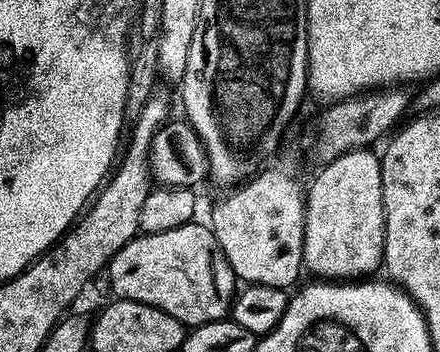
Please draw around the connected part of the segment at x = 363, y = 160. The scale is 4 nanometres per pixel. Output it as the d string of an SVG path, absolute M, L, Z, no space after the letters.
M361 149L359 151L348 151L342 157L323 164L319 168L312 187L307 188L306 204L304 206L304 267L309 276L320 281L360 281L365 277L372 277L377 270L381 270L384 261L384 202L382 201L382 173L380 172L380 155L372 149Z

